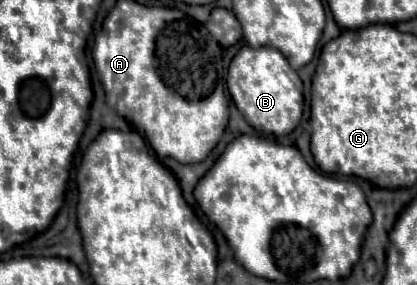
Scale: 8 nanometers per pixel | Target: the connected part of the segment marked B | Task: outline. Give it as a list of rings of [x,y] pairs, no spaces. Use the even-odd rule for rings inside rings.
[[[243,45],[229,65],[227,89],[245,117],[245,121],[265,135],[289,135],[303,115],[303,93],[297,73],[289,67],[285,55],[273,47],[253,49]]]

